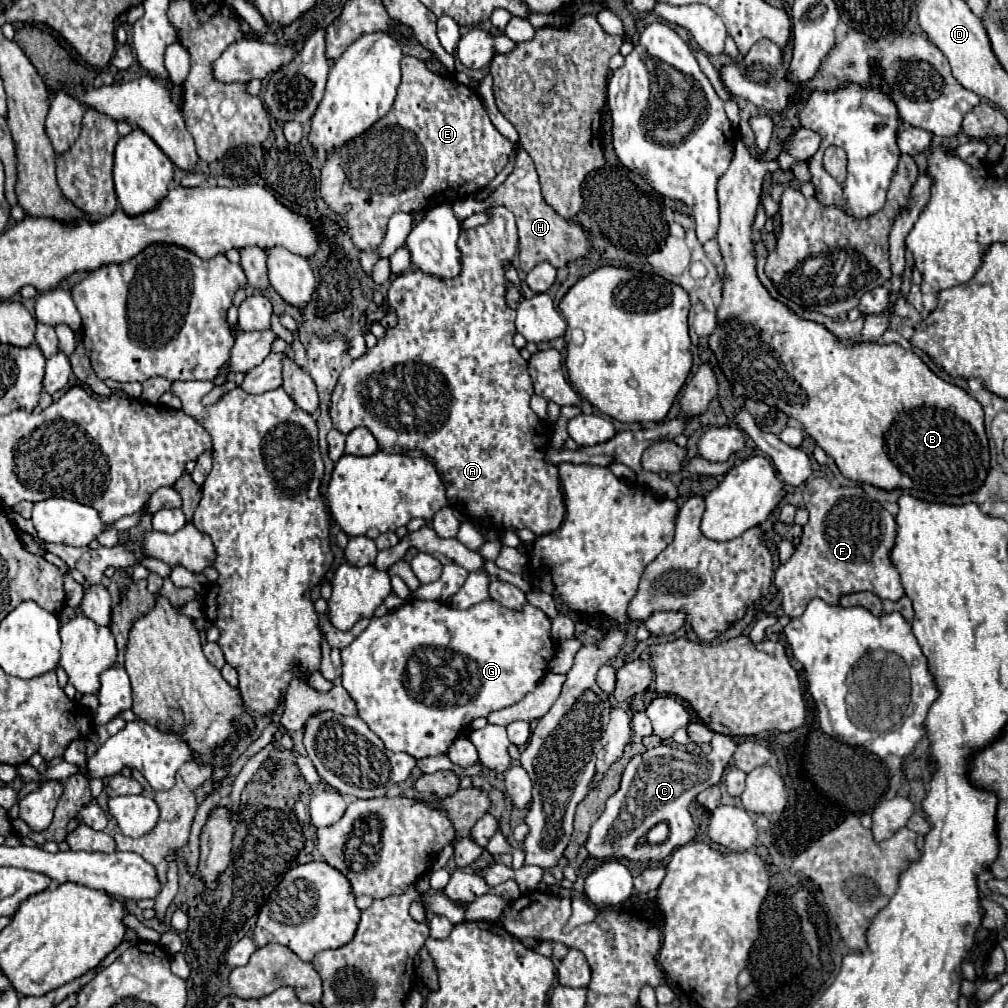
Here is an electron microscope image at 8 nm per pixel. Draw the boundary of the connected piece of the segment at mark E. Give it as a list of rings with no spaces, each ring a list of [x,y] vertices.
[[[405,56],[401,60],[401,72],[401,86],[387,116],[347,144],[329,150],[327,160],[321,166],[321,198],[333,212],[351,224],[351,240],[365,252],[371,252],[381,244],[387,222],[395,212],[419,212],[435,204],[453,204],[477,194],[507,166],[513,150],[513,144],[499,136],[491,124],[481,100],[477,98],[479,94],[473,88],[459,84],[455,78],[433,74],[427,70],[425,62],[415,56]]]

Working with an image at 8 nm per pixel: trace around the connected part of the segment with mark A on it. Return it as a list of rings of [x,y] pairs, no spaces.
[[[499,206],[499,208],[491,208],[487,210],[491,214],[491,222],[485,226],[477,226],[471,230],[461,230],[459,236],[459,250],[463,256],[463,272],[461,276],[457,276],[455,280],[435,280],[435,276],[427,276],[425,272],[419,270],[409,270],[401,276],[397,276],[393,280],[393,284],[387,290],[387,304],[395,310],[397,314],[397,324],[393,328],[387,328],[385,336],[377,340],[377,344],[367,350],[361,358],[353,360],[351,366],[347,366],[341,376],[339,382],[335,386],[335,392],[331,396],[331,420],[333,426],[339,428],[341,432],[351,432],[355,428],[367,428],[379,442],[379,450],[387,452],[387,454],[403,454],[407,450],[423,450],[427,456],[433,458],[435,462],[435,470],[439,472],[441,480],[445,482],[447,488],[447,500],[451,506],[459,508],[467,520],[477,522],[481,528],[485,530],[501,530],[501,532],[515,532],[521,528],[529,528],[533,530],[537,536],[541,534],[549,534],[555,532],[563,518],[565,518],[565,500],[561,494],[561,484],[559,484],[559,476],[557,476],[557,466],[545,460],[545,450],[551,442],[551,432],[553,432],[553,424],[541,420],[529,406],[529,400],[533,396],[533,384],[527,372],[527,360],[519,354],[519,350],[513,344],[513,336],[515,336],[515,310],[511,310],[505,302],[505,294],[509,288],[509,280],[505,276],[507,264],[513,260],[515,252],[517,252],[517,226],[515,226],[515,216]]]

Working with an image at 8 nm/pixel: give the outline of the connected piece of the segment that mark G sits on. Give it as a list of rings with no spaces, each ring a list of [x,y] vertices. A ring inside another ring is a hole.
[[[413,598],[413,600],[405,602],[401,608],[397,608],[395,612],[389,612],[389,614],[385,614],[381,618],[373,618],[371,624],[351,642],[351,646],[341,650],[341,660],[343,660],[341,680],[343,680],[343,688],[355,700],[359,718],[383,740],[387,750],[405,752],[405,754],[409,754],[413,758],[427,758],[427,756],[447,754],[449,746],[453,744],[453,740],[459,734],[459,728],[469,726],[479,716],[489,716],[493,710],[507,708],[507,706],[519,702],[531,690],[535,690],[537,682],[547,674],[549,660],[555,656],[555,642],[549,636],[549,624],[551,622],[547,620],[547,616],[539,608],[535,608],[531,604],[527,604],[521,612],[511,612],[509,608],[503,608],[495,600],[487,600],[483,604],[471,606],[469,610],[457,610],[457,608],[447,606],[445,602],[429,602],[429,600]]]

